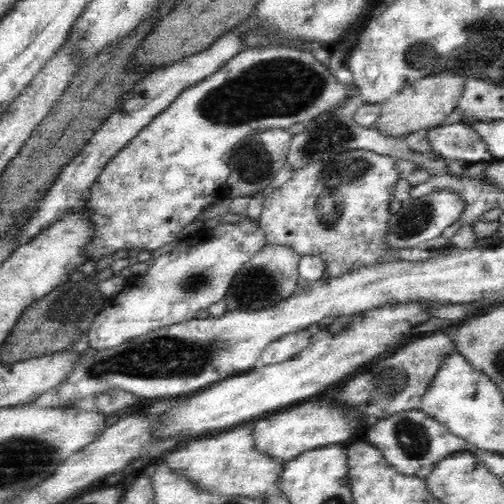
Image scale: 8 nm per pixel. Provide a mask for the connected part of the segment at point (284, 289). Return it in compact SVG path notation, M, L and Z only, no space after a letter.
M266 245L248 259L230 279L228 288L221 298L225 311L245 311L270 304L289 295L296 288L297 260L300 254L284 248Z

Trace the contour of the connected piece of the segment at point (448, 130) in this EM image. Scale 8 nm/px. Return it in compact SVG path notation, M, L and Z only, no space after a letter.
M454 122L427 128L433 152L439 156L463 160L470 166L479 165L478 160L496 160L490 145L482 139L482 133L470 124Z

